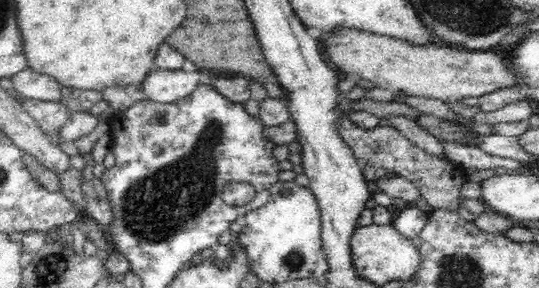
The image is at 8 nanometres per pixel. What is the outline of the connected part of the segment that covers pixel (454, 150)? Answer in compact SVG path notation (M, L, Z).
M449 141L441 142L443 142L443 152L445 152L446 157L467 169L495 169L495 167L505 167L505 169L514 172L519 170L520 161L516 159L497 157L473 145L468 146L467 144Z

